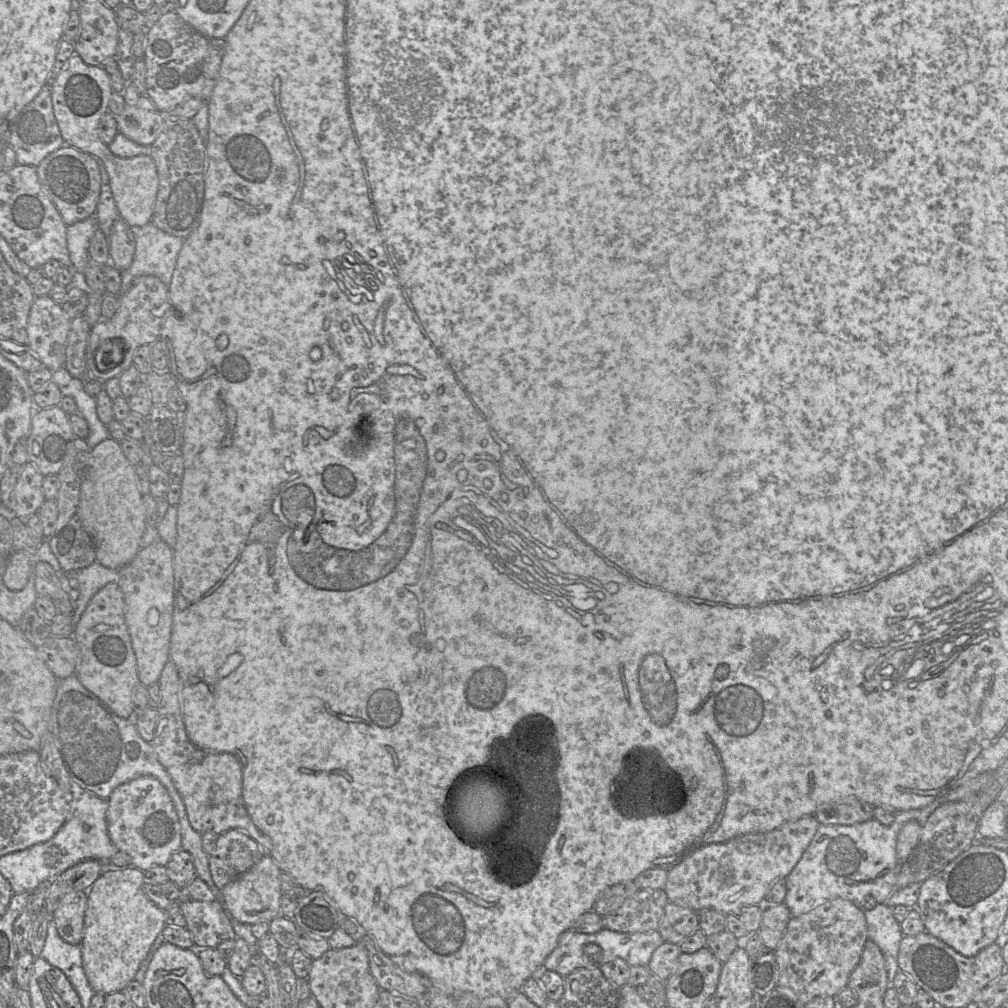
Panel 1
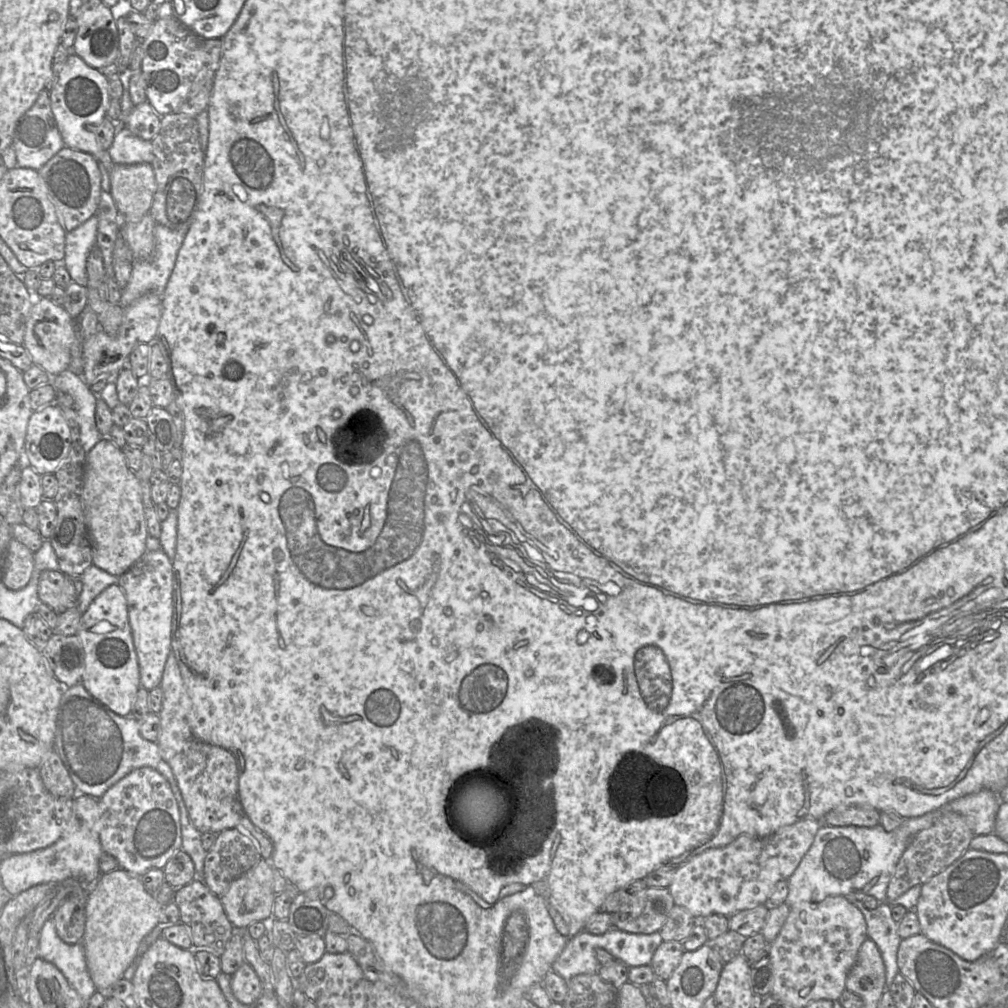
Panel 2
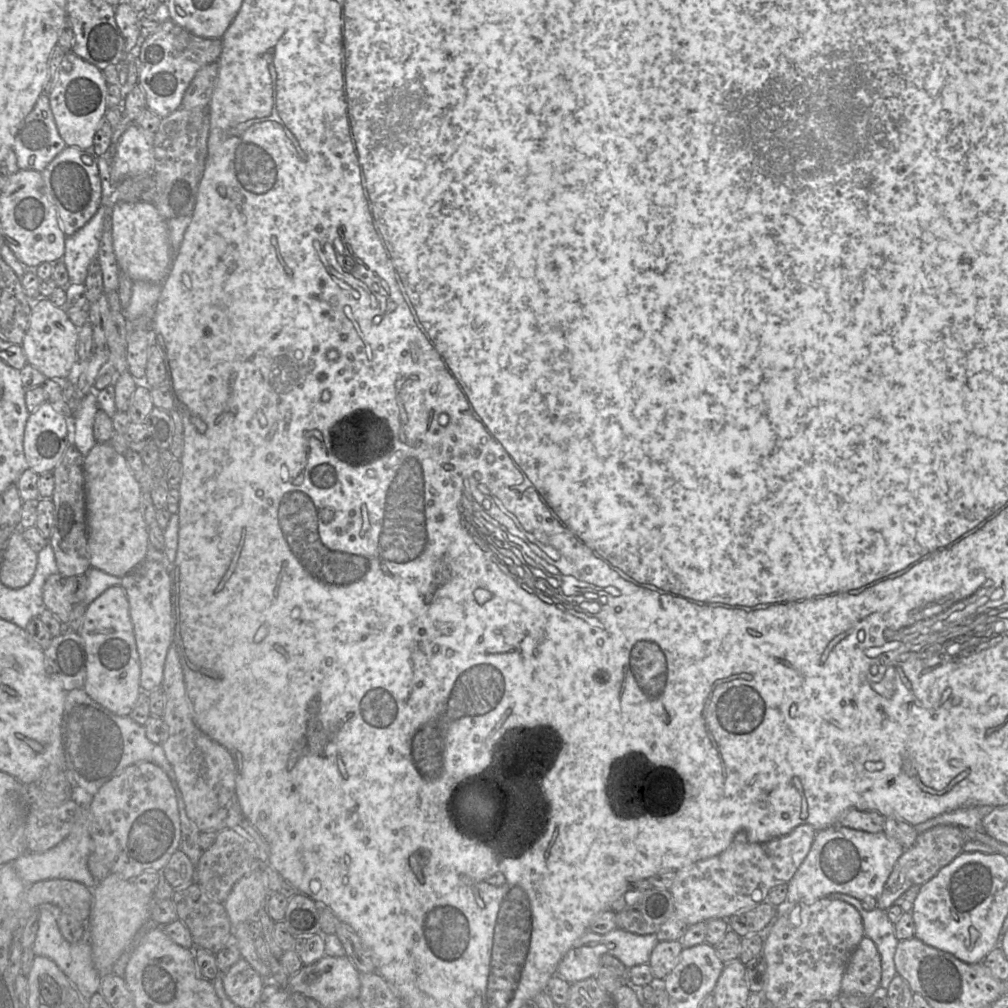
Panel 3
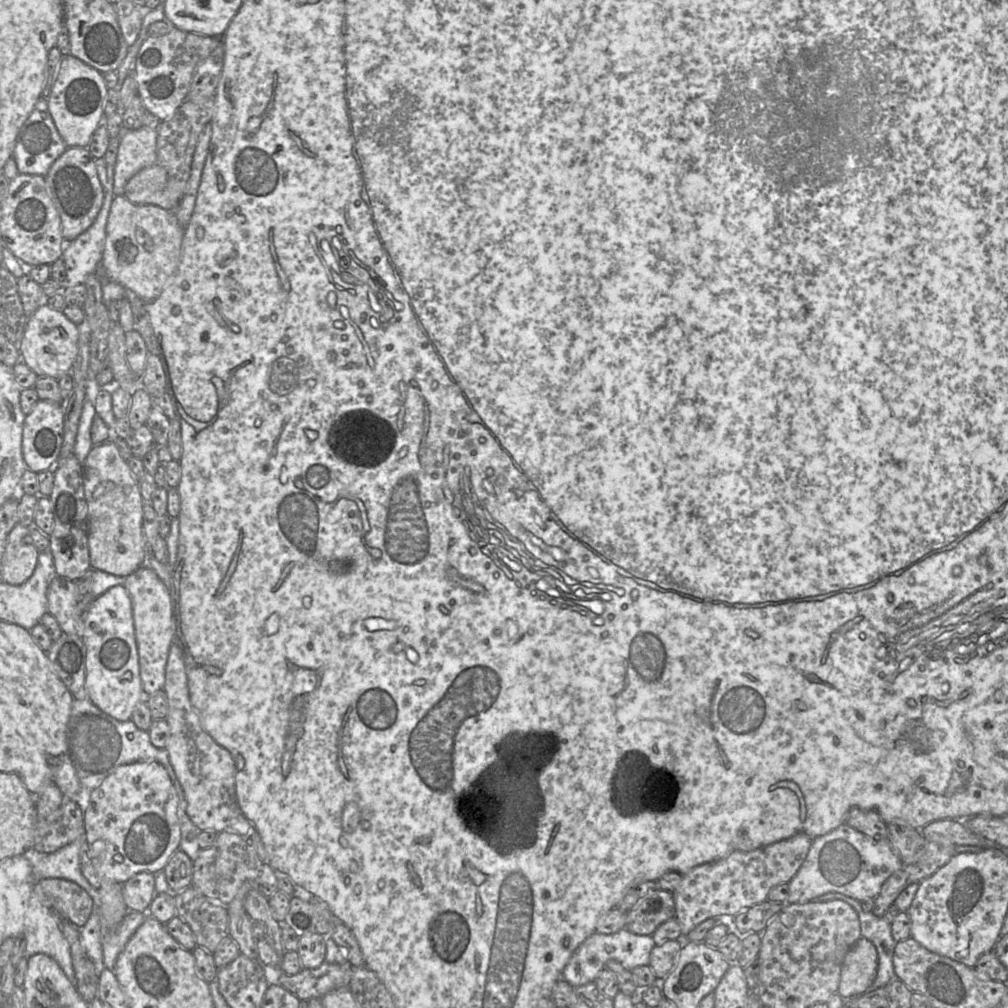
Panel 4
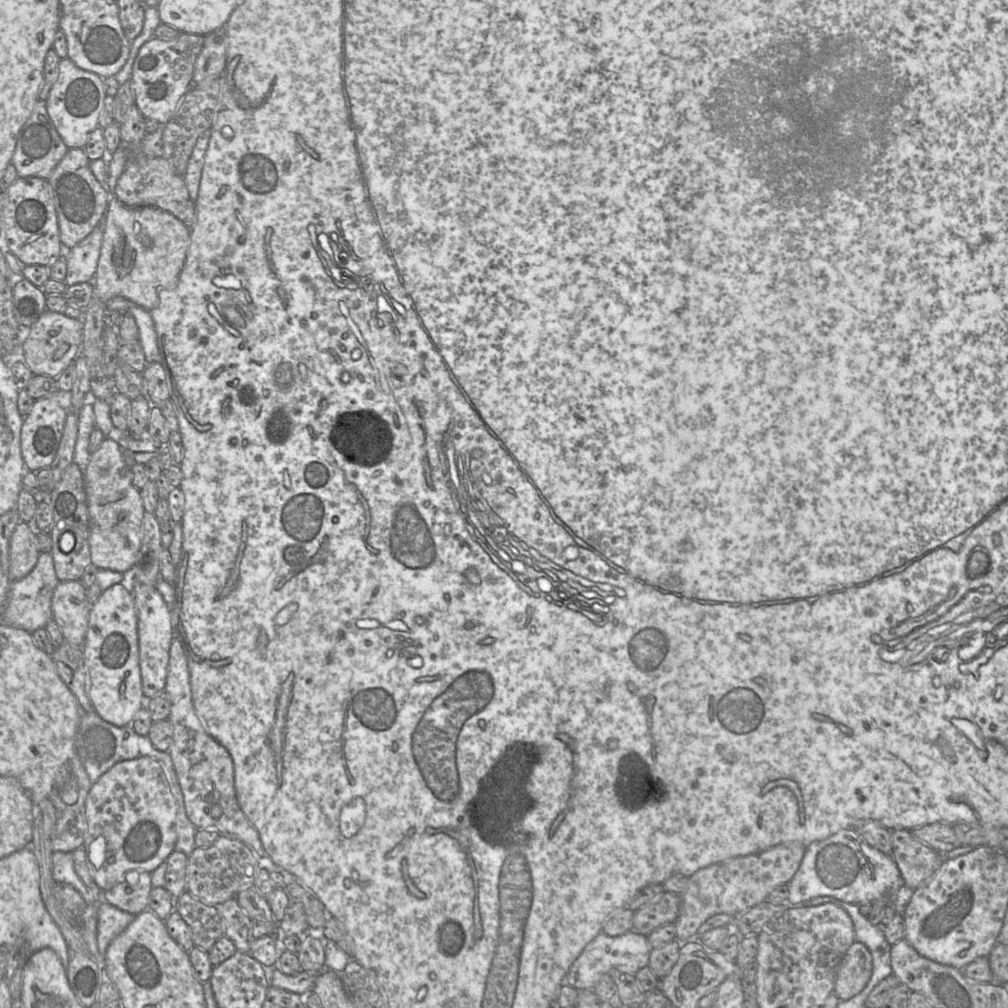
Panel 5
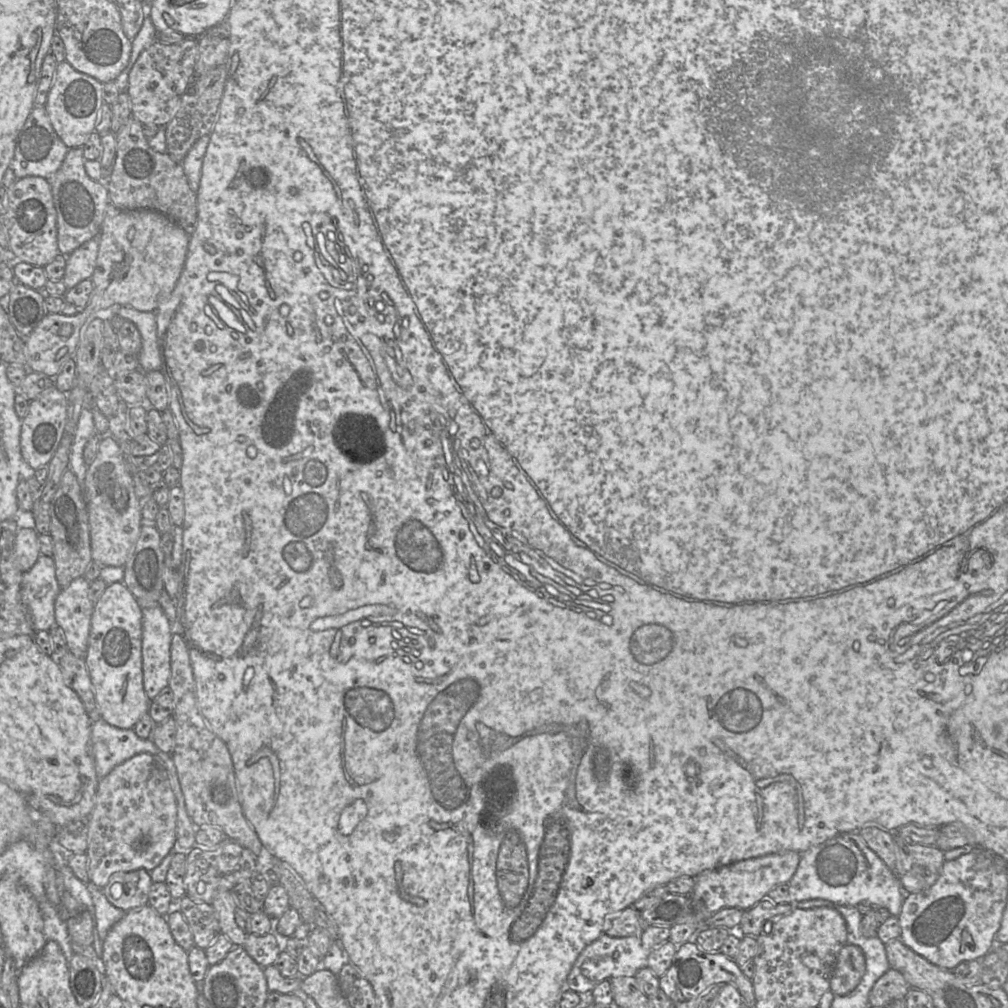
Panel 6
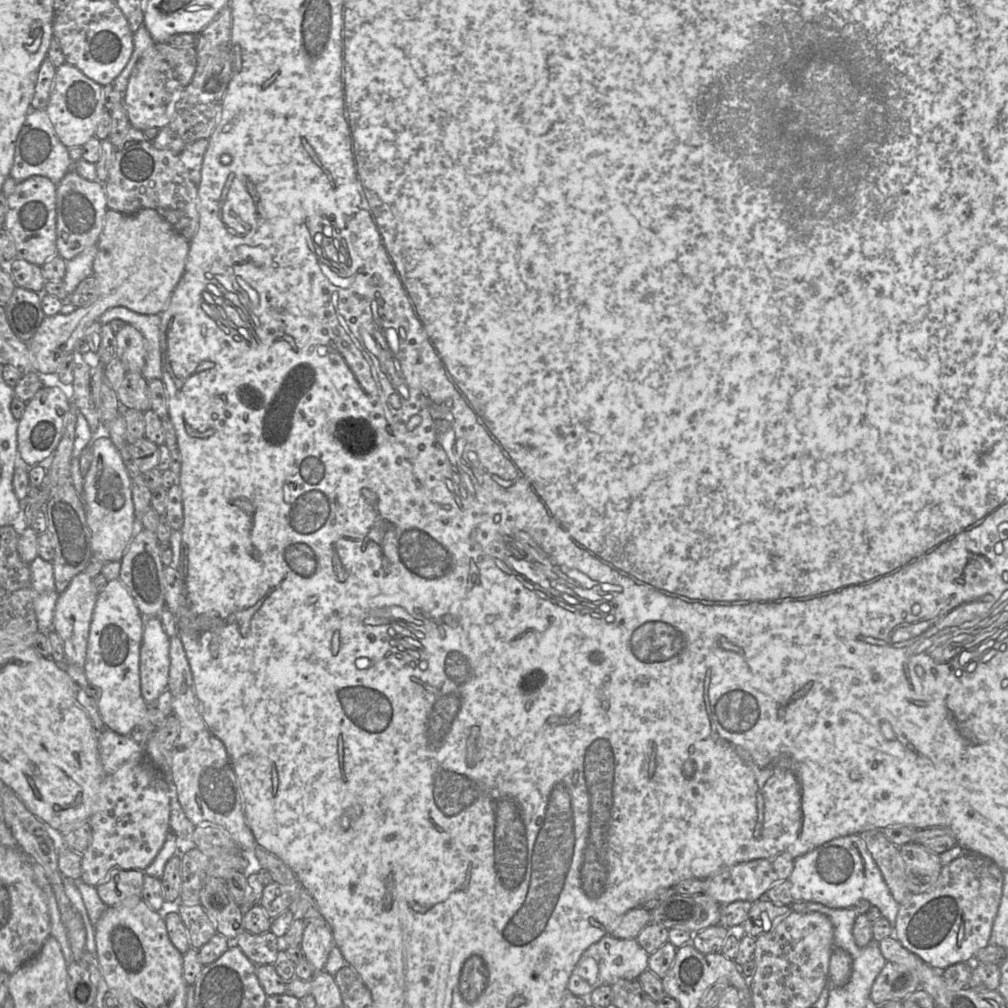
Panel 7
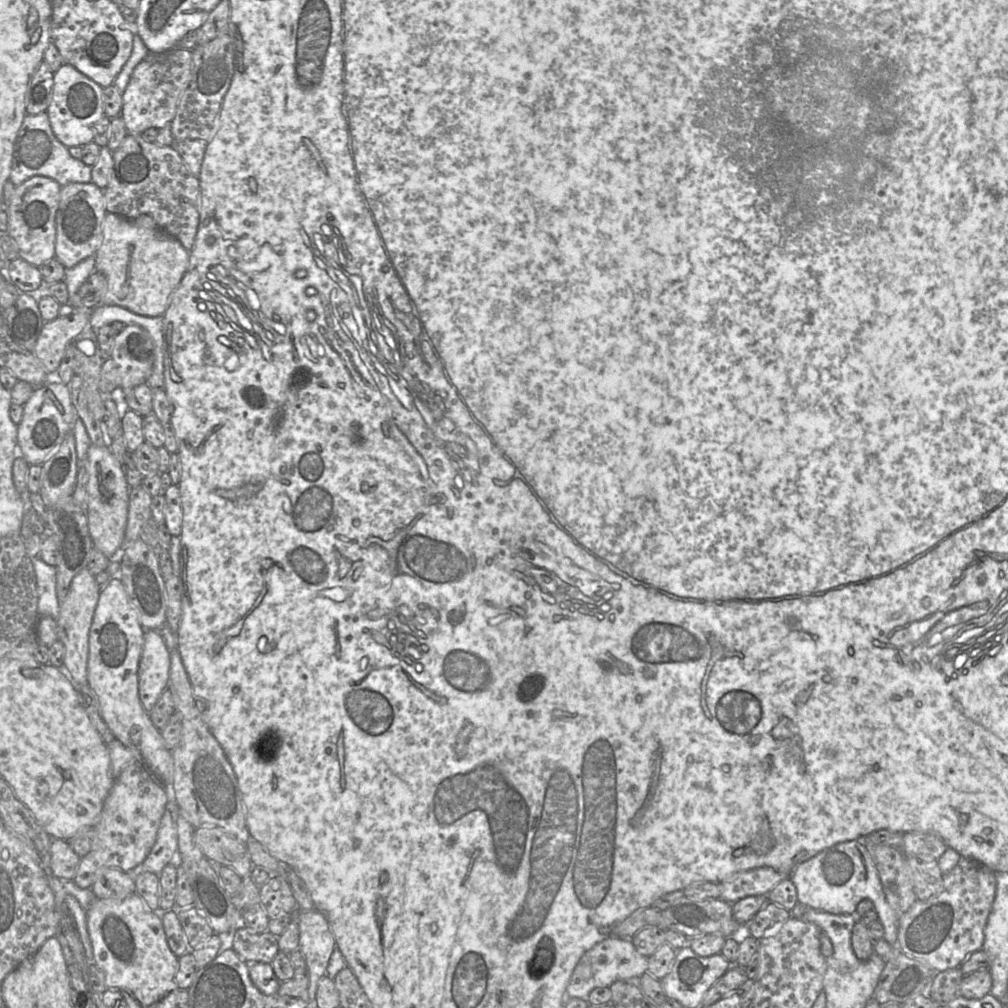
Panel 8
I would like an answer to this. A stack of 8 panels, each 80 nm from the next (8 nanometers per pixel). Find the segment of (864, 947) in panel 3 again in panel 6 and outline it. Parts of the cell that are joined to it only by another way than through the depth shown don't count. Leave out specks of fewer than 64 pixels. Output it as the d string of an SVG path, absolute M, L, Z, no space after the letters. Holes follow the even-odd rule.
M846 944L839 952L831 980L830 989L835 995L844 996L852 992L866 972L866 960L862 949Z

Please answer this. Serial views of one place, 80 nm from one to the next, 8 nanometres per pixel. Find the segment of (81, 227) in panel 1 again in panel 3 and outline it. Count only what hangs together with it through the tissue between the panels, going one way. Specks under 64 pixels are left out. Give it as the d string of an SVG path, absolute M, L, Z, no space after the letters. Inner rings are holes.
M100 206L90 221L76 233L66 237L64 262L69 284L85 284L91 262L97 259L107 208Z

